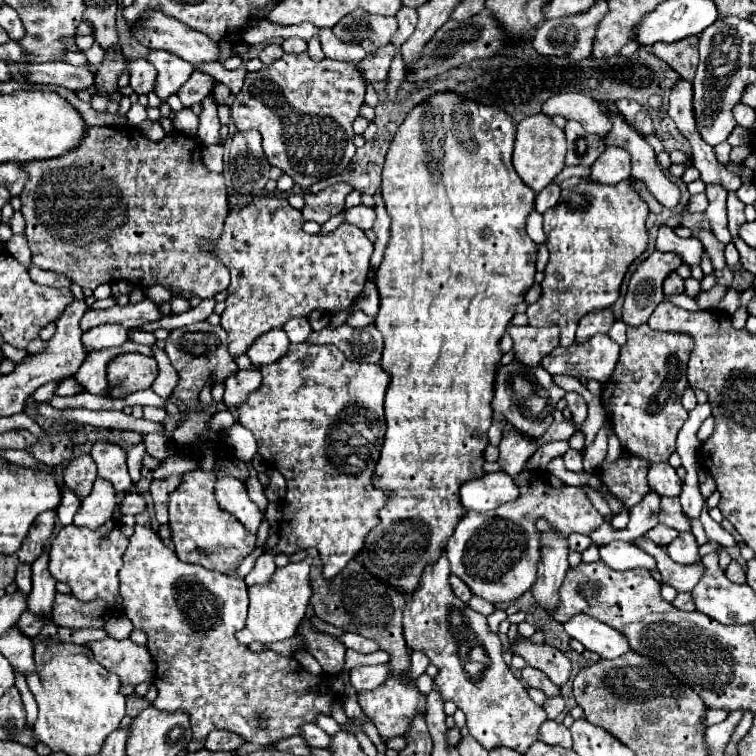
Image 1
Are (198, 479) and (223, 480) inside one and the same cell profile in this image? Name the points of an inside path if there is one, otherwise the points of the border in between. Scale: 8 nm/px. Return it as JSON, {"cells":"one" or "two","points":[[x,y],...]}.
{"cells":"two","points":[[217,474],[215,496],[220,507],[235,515],[236,519],[248,531],[256,535]]}

